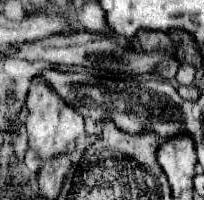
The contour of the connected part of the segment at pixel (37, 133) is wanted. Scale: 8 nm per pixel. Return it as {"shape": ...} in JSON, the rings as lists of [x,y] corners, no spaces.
{"shape":[[[36,76],[30,84],[30,92],[26,98],[26,108],[30,110],[30,116],[26,118],[26,128],[28,128],[28,146],[40,156],[56,156],[62,152],[70,150],[70,144],[76,142],[80,136],[84,136],[84,118],[82,114],[66,104],[54,90],[52,86],[44,80],[44,76]]]}

